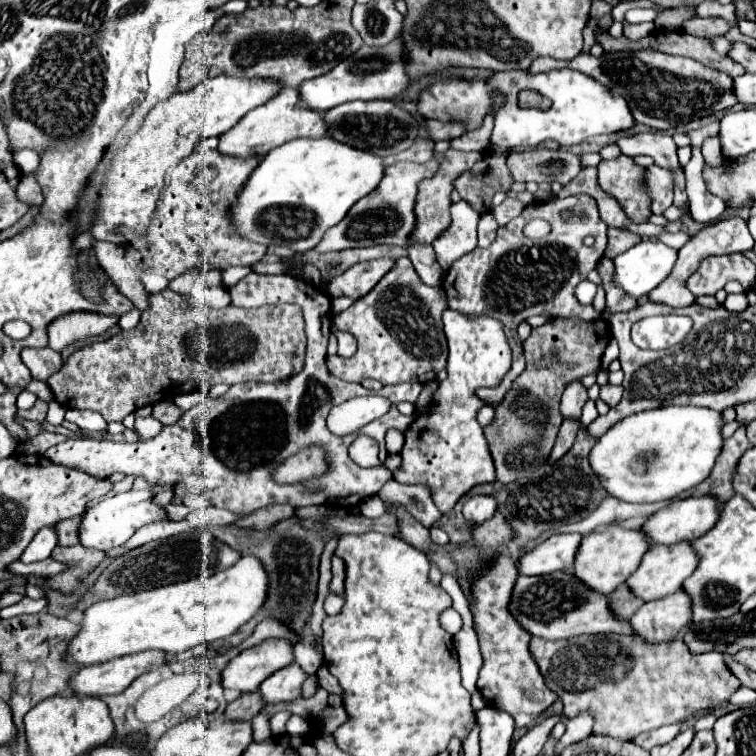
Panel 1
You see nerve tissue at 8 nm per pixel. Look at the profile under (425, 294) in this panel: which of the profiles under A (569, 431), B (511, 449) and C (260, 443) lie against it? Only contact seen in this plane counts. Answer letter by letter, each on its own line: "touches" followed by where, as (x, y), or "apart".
A: apart
B: apart
C: touches (337, 376)

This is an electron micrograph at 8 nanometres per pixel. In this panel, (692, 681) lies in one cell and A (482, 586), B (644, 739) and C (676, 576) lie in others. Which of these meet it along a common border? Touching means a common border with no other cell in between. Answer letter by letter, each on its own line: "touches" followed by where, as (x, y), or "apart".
A: touches (540, 671)
B: touches (655, 728)
C: apart

